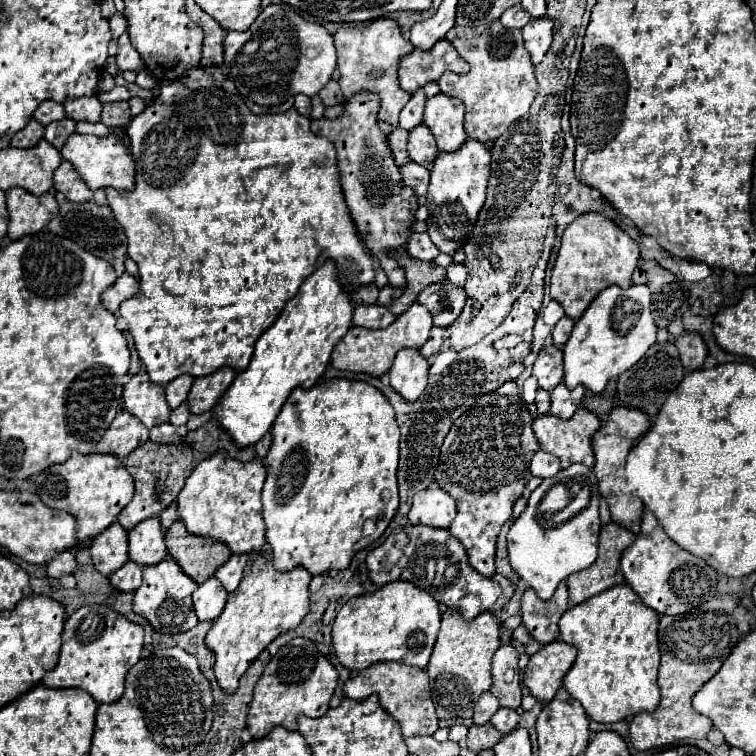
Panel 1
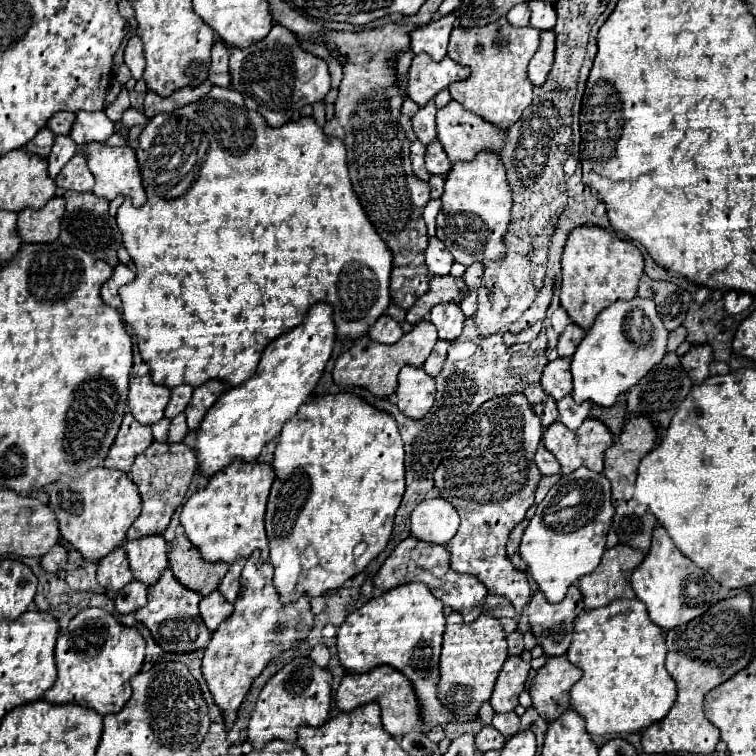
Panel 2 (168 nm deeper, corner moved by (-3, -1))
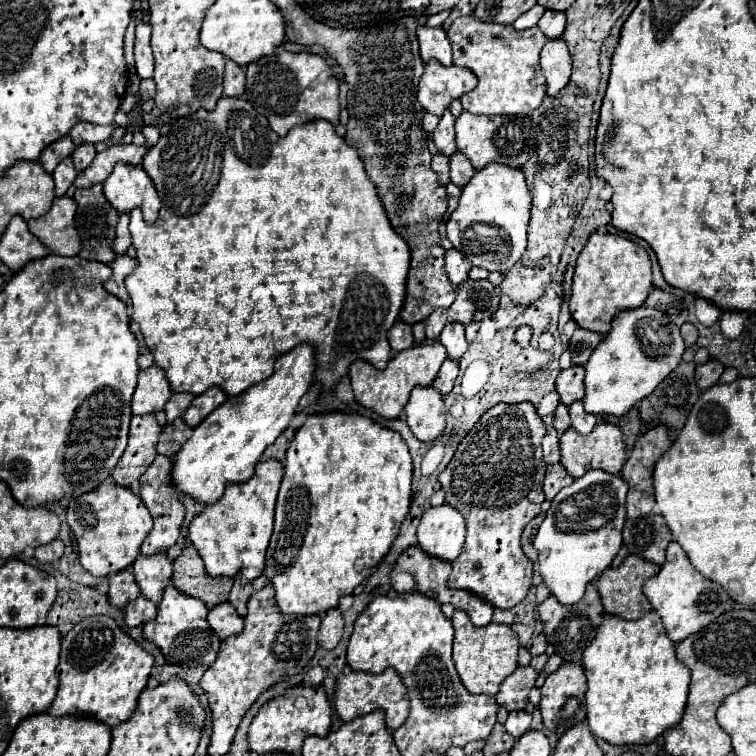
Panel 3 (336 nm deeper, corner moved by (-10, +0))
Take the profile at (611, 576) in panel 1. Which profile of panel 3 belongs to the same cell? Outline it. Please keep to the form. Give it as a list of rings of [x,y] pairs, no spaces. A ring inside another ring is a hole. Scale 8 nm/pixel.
[[[628,555],[620,567],[606,569],[596,581],[604,611],[622,615],[624,619],[636,619],[650,611],[652,607],[642,593],[642,583],[658,571],[660,565],[634,555]]]

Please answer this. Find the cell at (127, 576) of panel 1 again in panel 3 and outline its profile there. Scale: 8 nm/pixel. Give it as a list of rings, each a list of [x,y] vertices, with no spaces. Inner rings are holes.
[[[138,595],[134,601],[130,601],[130,605],[126,605],[124,613],[126,613],[126,617],[124,617],[126,625],[136,627],[136,625],[142,625],[142,623],[154,619],[156,605],[152,601],[146,601],[146,597]]]

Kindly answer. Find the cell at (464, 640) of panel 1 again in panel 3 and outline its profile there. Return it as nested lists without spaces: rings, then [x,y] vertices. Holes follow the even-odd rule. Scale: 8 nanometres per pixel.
[[[458,609],[452,615],[452,625],[454,625],[454,665],[456,671],[464,683],[464,687],[470,693],[482,693],[482,695],[496,695],[500,689],[500,683],[514,673],[518,667],[516,655],[518,655],[518,637],[512,631],[510,625],[500,625],[500,623],[490,623],[484,627],[472,625],[470,617]]]

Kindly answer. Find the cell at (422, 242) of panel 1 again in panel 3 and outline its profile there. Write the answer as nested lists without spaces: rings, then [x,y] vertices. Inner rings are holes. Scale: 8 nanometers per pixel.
[[[448,249],[444,255],[444,267],[448,273],[448,279],[452,281],[452,285],[460,285],[462,281],[468,279],[468,271],[470,271],[470,261],[456,249]]]

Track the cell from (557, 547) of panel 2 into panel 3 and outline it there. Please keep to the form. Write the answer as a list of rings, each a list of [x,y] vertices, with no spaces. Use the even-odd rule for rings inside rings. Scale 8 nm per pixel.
[[[586,471],[572,485],[564,487],[550,503],[542,525],[534,537],[538,551],[540,575],[550,593],[562,605],[574,605],[582,599],[584,589],[606,567],[622,545],[622,527],[626,519],[626,493],[628,485],[620,475],[606,471]]]

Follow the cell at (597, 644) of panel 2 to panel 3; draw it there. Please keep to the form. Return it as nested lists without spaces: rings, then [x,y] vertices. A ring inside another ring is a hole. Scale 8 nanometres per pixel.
[[[648,611],[638,619],[624,619],[618,615],[604,613],[602,625],[596,631],[596,637],[586,647],[582,655],[584,671],[588,677],[586,691],[586,721],[594,737],[604,739],[612,745],[636,745],[652,743],[664,729],[676,725],[682,719],[684,705],[688,699],[690,671],[674,655],[674,641],[668,639],[666,629],[656,611]]]

